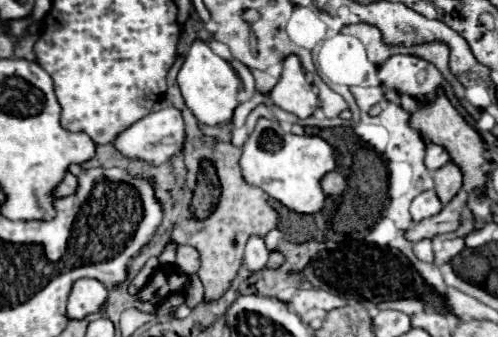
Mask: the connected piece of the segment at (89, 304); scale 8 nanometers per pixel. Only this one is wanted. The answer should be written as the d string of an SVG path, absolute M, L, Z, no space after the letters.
M82 278L74 282L68 298L68 318L82 320L88 314L98 312L106 304L106 298L108 298L108 292L98 280Z

